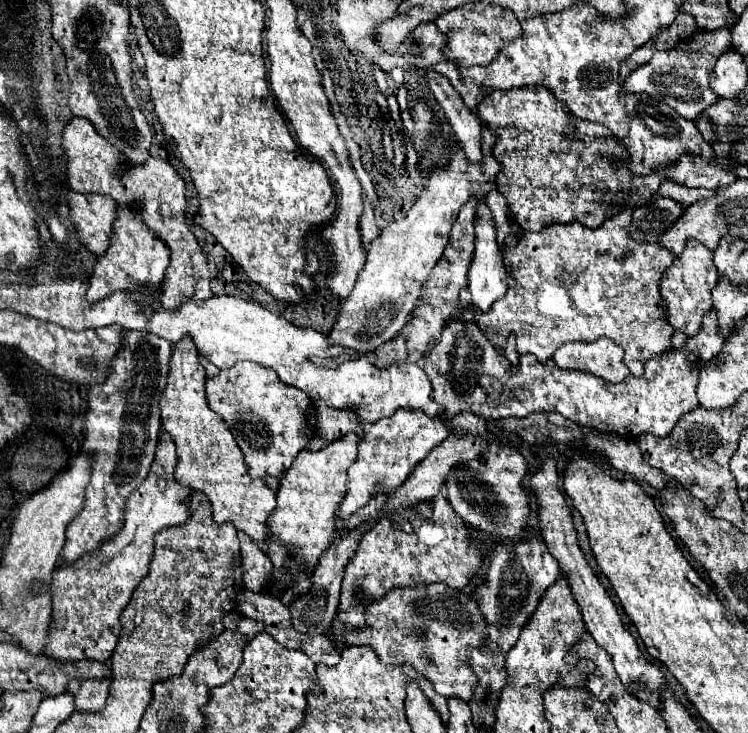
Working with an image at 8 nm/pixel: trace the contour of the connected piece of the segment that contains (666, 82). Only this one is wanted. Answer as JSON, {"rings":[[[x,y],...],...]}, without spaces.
{"rings":[[[719,28],[713,32],[701,32],[695,38],[681,40],[673,50],[655,52],[655,56],[625,80],[625,92],[647,92],[653,98],[663,100],[671,106],[677,114],[685,116],[687,120],[695,120],[703,110],[707,110],[715,100],[717,94],[709,88],[709,74],[717,62],[721,50],[731,50],[731,28]]]}

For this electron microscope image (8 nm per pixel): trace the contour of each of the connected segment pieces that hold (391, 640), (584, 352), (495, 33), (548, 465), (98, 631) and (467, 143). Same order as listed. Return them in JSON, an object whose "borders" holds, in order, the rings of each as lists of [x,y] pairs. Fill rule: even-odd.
{"borders":[[[[419,584],[415,588],[389,590],[383,600],[369,604],[367,626],[363,630],[351,630],[345,642],[373,646],[385,666],[409,662],[429,678],[437,694],[445,698],[457,696],[469,702],[477,676],[469,666],[467,654],[469,648],[481,648],[485,634],[487,624],[467,588],[455,590],[447,584]],[[419,630],[427,632],[423,640],[417,638]]],[[[599,338],[595,342],[571,342],[563,344],[553,360],[565,370],[591,372],[607,382],[623,382],[629,374],[623,364],[623,350],[609,338]]],[[[469,2],[465,6],[453,8],[441,18],[435,20],[441,32],[447,34],[445,44],[445,56],[451,62],[457,62],[459,66],[475,66],[475,64],[489,64],[501,46],[509,44],[521,34],[521,24],[515,18],[511,10],[505,10],[503,6],[493,6],[489,2]]],[[[553,458],[545,460],[543,466],[529,478],[529,486],[535,494],[535,498],[539,500],[539,512],[537,512],[537,518],[539,518],[539,528],[541,528],[541,534],[543,534],[543,540],[549,548],[549,552],[557,558],[557,562],[561,564],[561,570],[567,574],[569,578],[569,586],[573,590],[573,596],[581,608],[581,614],[583,614],[583,620],[585,620],[585,626],[587,630],[591,632],[593,640],[597,642],[597,646],[601,646],[605,652],[609,652],[611,660],[613,660],[613,666],[623,682],[625,688],[631,688],[633,684],[631,682],[643,682],[647,690],[639,690],[635,696],[645,700],[647,704],[655,706],[657,708],[657,700],[659,700],[659,694],[663,688],[667,688],[665,684],[665,676],[661,674],[661,670],[645,656],[641,654],[635,638],[623,628],[623,622],[621,622],[621,616],[617,614],[617,608],[613,604],[613,600],[607,596],[605,588],[601,586],[601,582],[597,580],[597,576],[593,574],[591,566],[587,564],[585,560],[585,554],[583,550],[579,548],[579,542],[577,542],[577,530],[573,526],[573,516],[571,516],[571,510],[569,506],[565,504],[565,496],[563,492],[559,490],[559,474],[557,474],[557,462]]],[[[169,434],[159,436],[155,460],[151,464],[149,476],[145,482],[129,496],[125,504],[125,524],[101,548],[93,554],[83,556],[71,566],[63,566],[53,572],[53,578],[47,586],[53,612],[47,632],[45,656],[57,660],[97,660],[107,662],[115,650],[117,636],[121,632],[119,616],[127,606],[133,590],[141,578],[149,572],[149,562],[153,558],[155,532],[183,524],[189,518],[185,500],[191,496],[191,490],[181,488],[173,480],[177,464],[175,444]]],[[[427,70],[427,76],[431,78],[431,92],[435,94],[437,102],[441,104],[447,120],[451,122],[457,140],[463,144],[463,150],[469,158],[469,162],[481,162],[481,122],[477,114],[473,114],[461,100],[461,96],[453,90],[453,86],[433,70]]]]}

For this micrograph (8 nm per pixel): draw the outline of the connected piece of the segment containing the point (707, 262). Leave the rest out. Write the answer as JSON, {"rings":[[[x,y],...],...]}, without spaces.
{"rings":[[[689,240],[683,254],[675,258],[661,280],[661,306],[665,308],[665,316],[675,330],[683,332],[685,336],[693,336],[701,330],[703,314],[711,310],[711,290],[717,286],[717,278],[719,274],[713,266],[713,252],[707,250],[701,242]]]}

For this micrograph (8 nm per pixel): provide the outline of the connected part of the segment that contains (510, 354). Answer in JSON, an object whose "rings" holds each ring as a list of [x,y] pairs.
{"rings":[[[513,334],[507,338],[507,346],[503,346],[503,354],[505,358],[511,362],[511,374],[517,372],[517,366],[519,366],[519,354],[517,354],[517,348],[515,348],[515,342],[513,342]]]}

